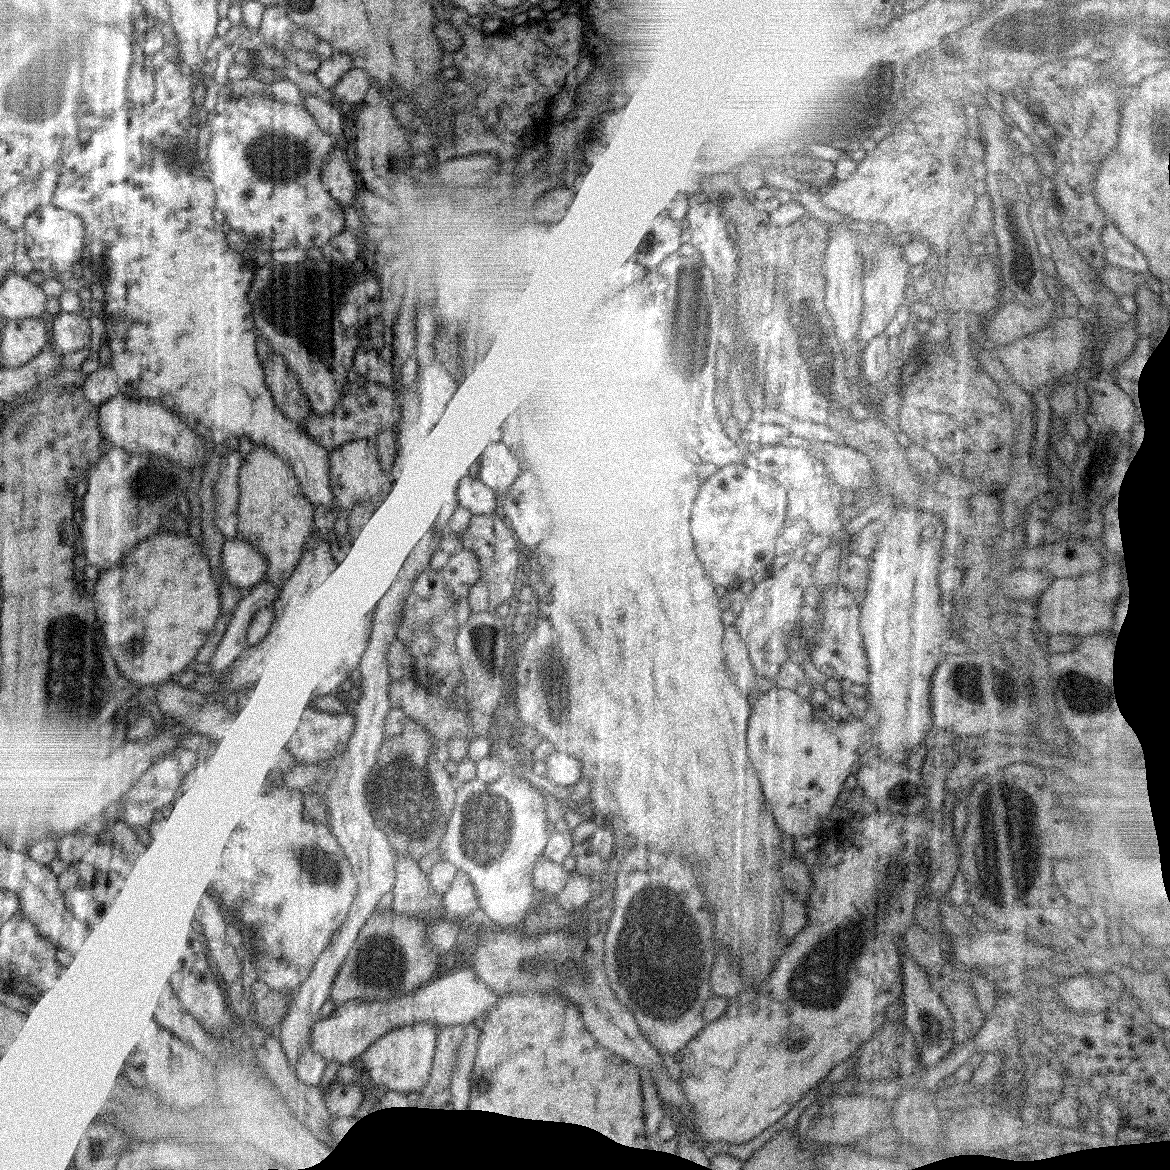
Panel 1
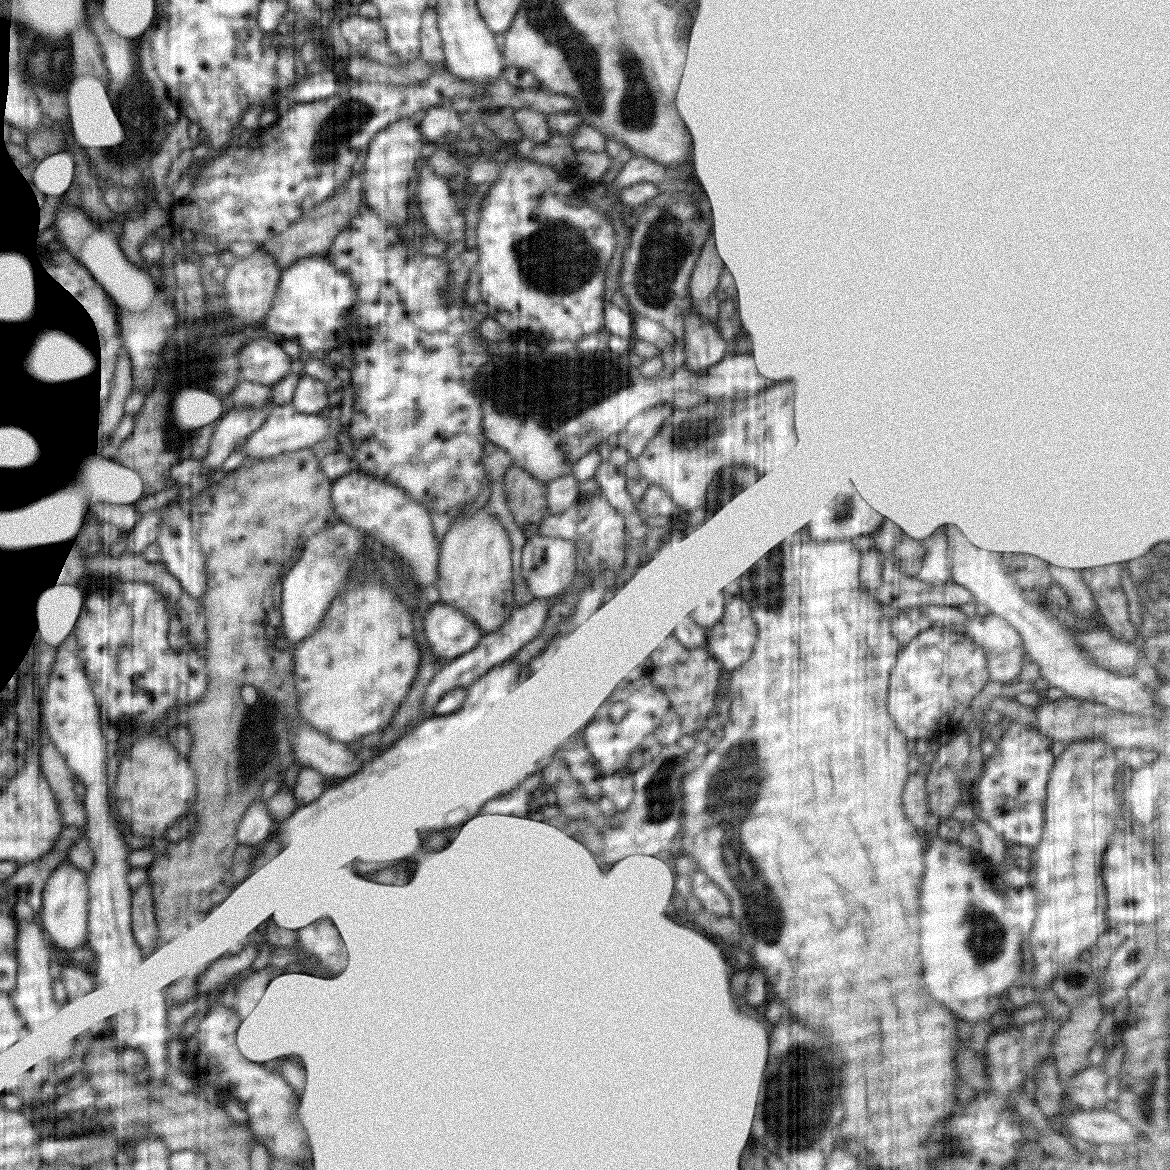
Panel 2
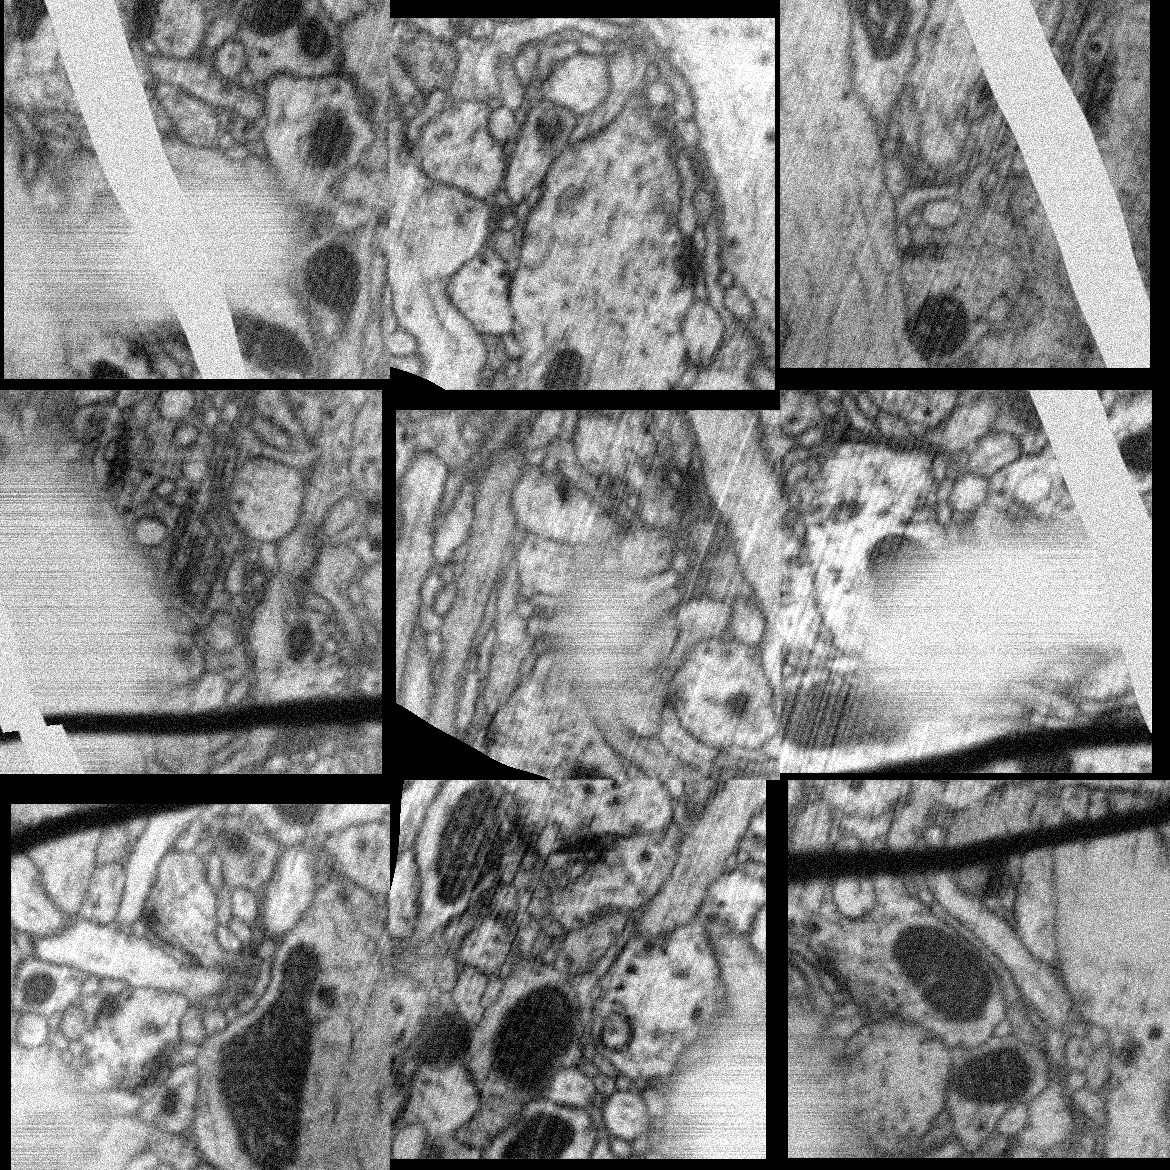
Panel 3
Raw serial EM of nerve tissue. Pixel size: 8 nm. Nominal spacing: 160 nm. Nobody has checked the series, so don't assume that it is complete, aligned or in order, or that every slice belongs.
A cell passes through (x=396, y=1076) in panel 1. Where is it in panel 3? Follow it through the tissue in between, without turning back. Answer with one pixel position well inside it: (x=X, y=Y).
(x=480, y=292)

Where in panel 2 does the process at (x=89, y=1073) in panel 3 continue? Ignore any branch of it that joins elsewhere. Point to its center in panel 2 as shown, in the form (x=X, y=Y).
(x=611, y=744)

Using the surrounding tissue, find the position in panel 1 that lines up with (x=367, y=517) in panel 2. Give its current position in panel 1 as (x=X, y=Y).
(x=148, y=448)

